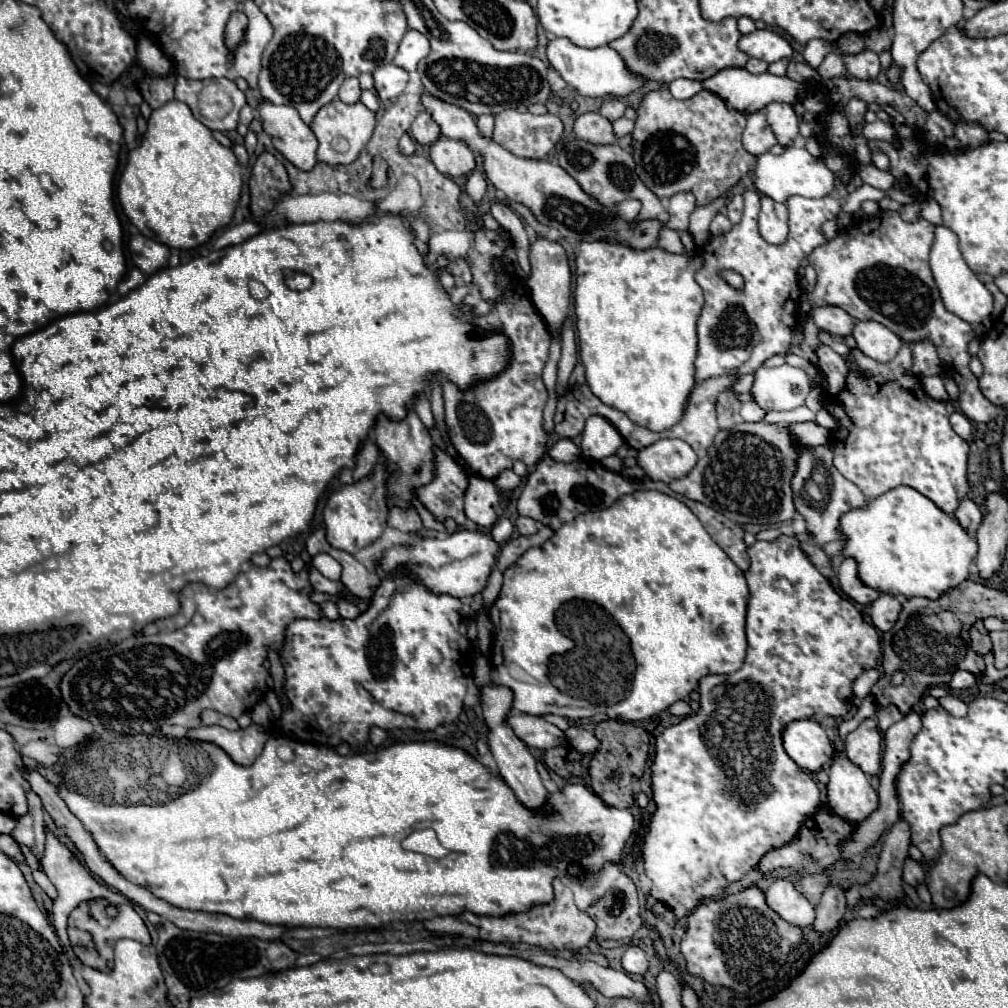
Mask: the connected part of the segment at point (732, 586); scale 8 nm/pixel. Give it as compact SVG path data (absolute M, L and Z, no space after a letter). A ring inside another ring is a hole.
M634 491L630 495L620 497L612 507L602 511L590 511L576 515L570 523L564 523L554 535L540 547L530 547L506 573L504 587L492 607L494 611L494 651L490 657L492 663L492 683L504 685L514 693L512 709L528 715L562 715L568 719L592 717L596 713L604 713L612 719L622 721L642 721L652 717L664 709L668 709L674 701L688 697L698 685L698 679L710 673L734 673L742 667L746 657L746 607L748 607L748 585L744 573L734 565L734 561L712 541L700 519L676 497L660 493L660 491ZM602 633L608 633L608 643L602 641ZM508 665L516 665L526 671L528 679L516 679L510 673ZM548 667L562 667L562 689L554 685L548 677Z

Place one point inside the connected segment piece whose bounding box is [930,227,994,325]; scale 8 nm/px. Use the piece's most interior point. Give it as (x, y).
(964, 294)

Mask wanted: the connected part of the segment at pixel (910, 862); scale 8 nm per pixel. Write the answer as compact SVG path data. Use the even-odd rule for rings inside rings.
M906 857L906 863L904 863L904 881L910 883L910 885L916 885L916 883L924 883L924 869L918 861L914 861L912 857Z

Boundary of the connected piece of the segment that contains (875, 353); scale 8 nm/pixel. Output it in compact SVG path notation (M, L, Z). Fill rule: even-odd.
M856 321L852 337L864 355L880 363L892 361L902 345L900 337L878 321Z

